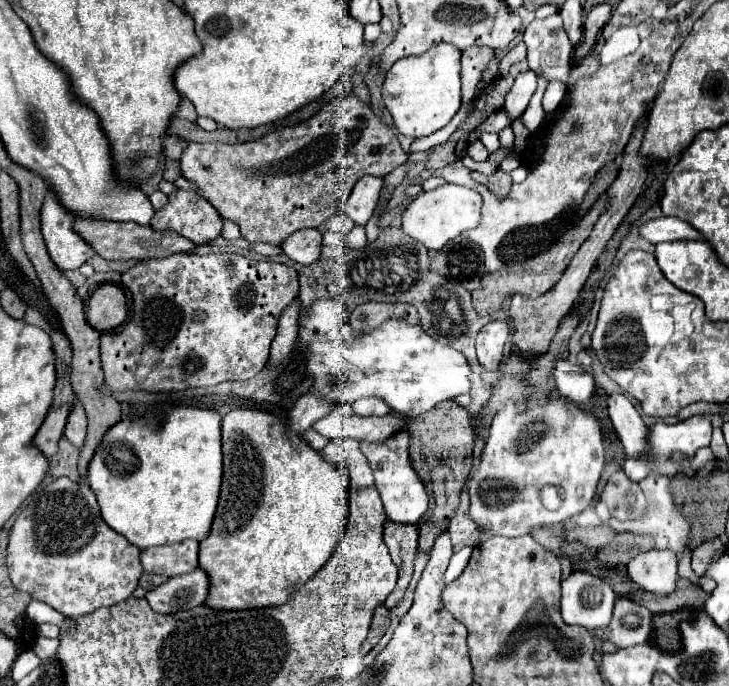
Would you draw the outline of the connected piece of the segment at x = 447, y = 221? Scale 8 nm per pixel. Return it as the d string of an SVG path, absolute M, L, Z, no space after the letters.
M443 184L435 190L421 192L405 206L401 216L401 230L413 240L419 240L425 248L441 250L455 236L467 232L469 228L475 228L479 220L481 220L481 196L465 186Z

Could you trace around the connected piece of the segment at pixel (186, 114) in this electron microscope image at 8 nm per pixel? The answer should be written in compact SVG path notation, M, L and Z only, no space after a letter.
M183 98L183 100L179 102L179 108L177 108L177 116L179 116L179 118L183 118L183 120L189 120L189 122L195 122L195 120L197 120L195 108L193 108L193 104L191 104L187 98Z

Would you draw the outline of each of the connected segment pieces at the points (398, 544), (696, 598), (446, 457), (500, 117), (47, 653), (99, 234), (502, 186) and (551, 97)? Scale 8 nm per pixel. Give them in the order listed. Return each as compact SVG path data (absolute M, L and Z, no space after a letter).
M387 520L383 526L383 538L391 552L393 562L399 566L399 580L395 590L385 600L385 606L393 610L397 602L403 598L405 588L413 576L413 560L417 554L417 526L413 524L397 524Z
M679 578L675 592L671 592L667 596L649 594L643 590L633 590L627 594L627 598L633 600L635 604L649 608L649 612L653 612L653 614L663 614L663 612L675 612L675 610L685 608L685 606L695 608L697 604L703 604L709 598L709 594L703 592L693 582L689 582L687 578Z
M449 400L417 416L409 424L409 433L409 456L411 456L413 470L419 474L427 493L431 496L431 508L419 522L419 526L427 526L427 528L419 528L419 550L429 552L429 548L433 548L433 540L437 540L437 536L447 530L447 522L453 518L459 506L459 494L471 472L475 432L469 420L469 412L463 406Z
M497 110L497 112L493 112L473 134L471 134L471 142L473 140L477 140L479 138L479 134L481 132L501 132L503 128L507 128L511 122L509 122L509 118L507 118L507 114L503 112L503 110Z
M55 638L55 640L39 640L39 642L35 642L35 646L33 646L33 652L41 658L41 660L47 660L47 658L51 658L51 656L55 656L57 654L57 646L59 646L59 638Z
M77 220L73 230L105 260L129 260L129 258L165 258L175 252L189 252L193 244L181 238L177 232L153 232L151 226L139 226L135 222L105 222L105 220Z
M497 170L495 174L491 176L481 176L481 174L473 174L473 178L481 184L485 184L497 198L505 198L509 194L509 188L511 188L511 176Z
M553 82L553 84L549 84L547 90L545 90L545 96L543 96L543 110L547 114L553 114L557 110L557 106L561 104L563 96L567 94L567 90L569 90L567 82Z

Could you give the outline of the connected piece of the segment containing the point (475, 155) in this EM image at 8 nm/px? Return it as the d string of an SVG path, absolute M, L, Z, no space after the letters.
M473 142L473 144L469 146L467 154L469 154L469 156L475 160L475 162L483 162L483 160L487 160L487 156L489 156L487 148L485 148L481 142Z

